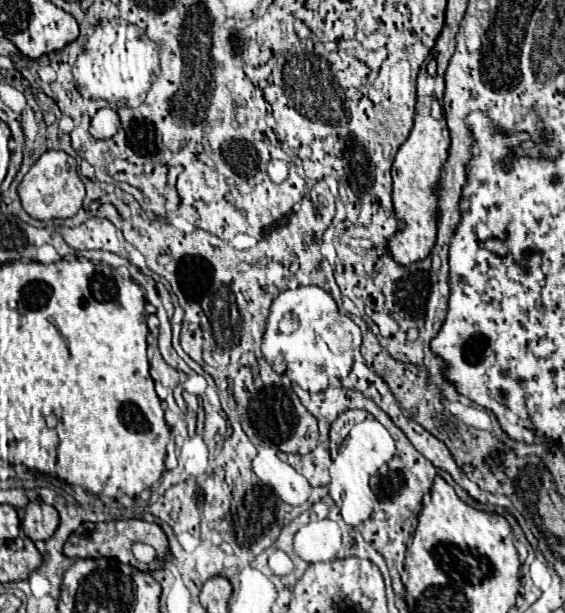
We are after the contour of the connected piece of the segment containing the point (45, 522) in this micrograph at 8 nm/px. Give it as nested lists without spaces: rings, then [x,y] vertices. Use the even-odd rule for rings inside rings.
[[[34,499],[24,507],[22,531],[32,541],[50,539],[54,535],[56,527],[58,527],[58,511],[52,505],[46,505],[44,501]]]

